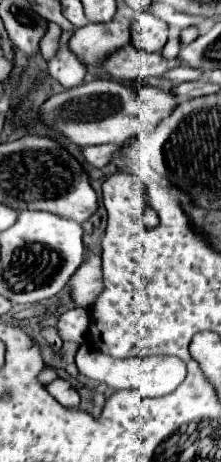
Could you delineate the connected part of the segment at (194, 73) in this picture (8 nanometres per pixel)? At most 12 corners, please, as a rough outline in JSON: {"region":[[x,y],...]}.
{"region":[[182,65],[164,77],[172,81],[194,81],[202,71]]}

